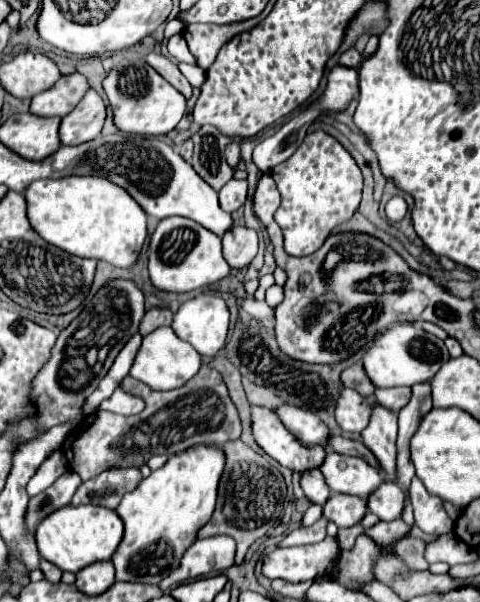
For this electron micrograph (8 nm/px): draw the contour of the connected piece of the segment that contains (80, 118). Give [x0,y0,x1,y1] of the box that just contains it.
[59,89,105,145]

